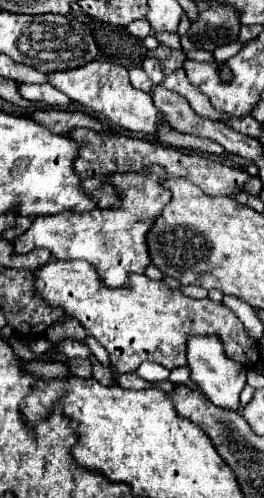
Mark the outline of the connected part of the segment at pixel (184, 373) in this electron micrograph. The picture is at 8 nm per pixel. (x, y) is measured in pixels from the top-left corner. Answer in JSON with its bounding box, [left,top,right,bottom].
[170,366,198,390]

